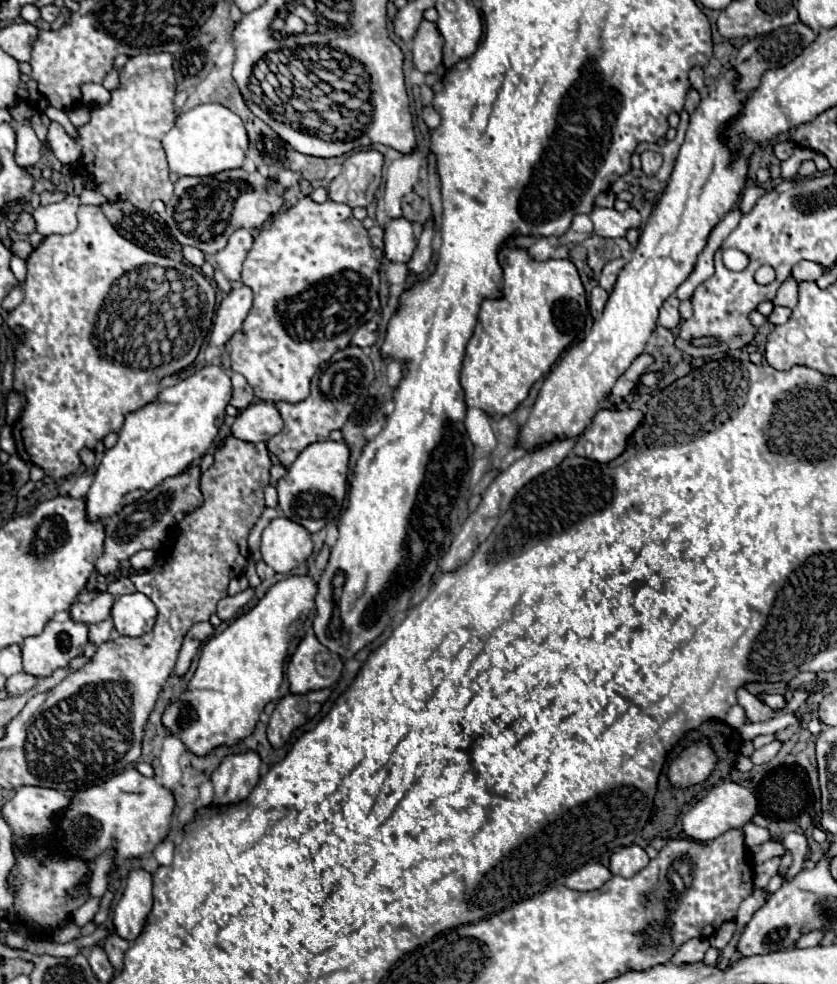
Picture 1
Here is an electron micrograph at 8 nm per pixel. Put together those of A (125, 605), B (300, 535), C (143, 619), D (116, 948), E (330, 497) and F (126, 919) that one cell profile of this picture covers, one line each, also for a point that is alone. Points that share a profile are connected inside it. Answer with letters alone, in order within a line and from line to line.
A C
B
D
E
F

